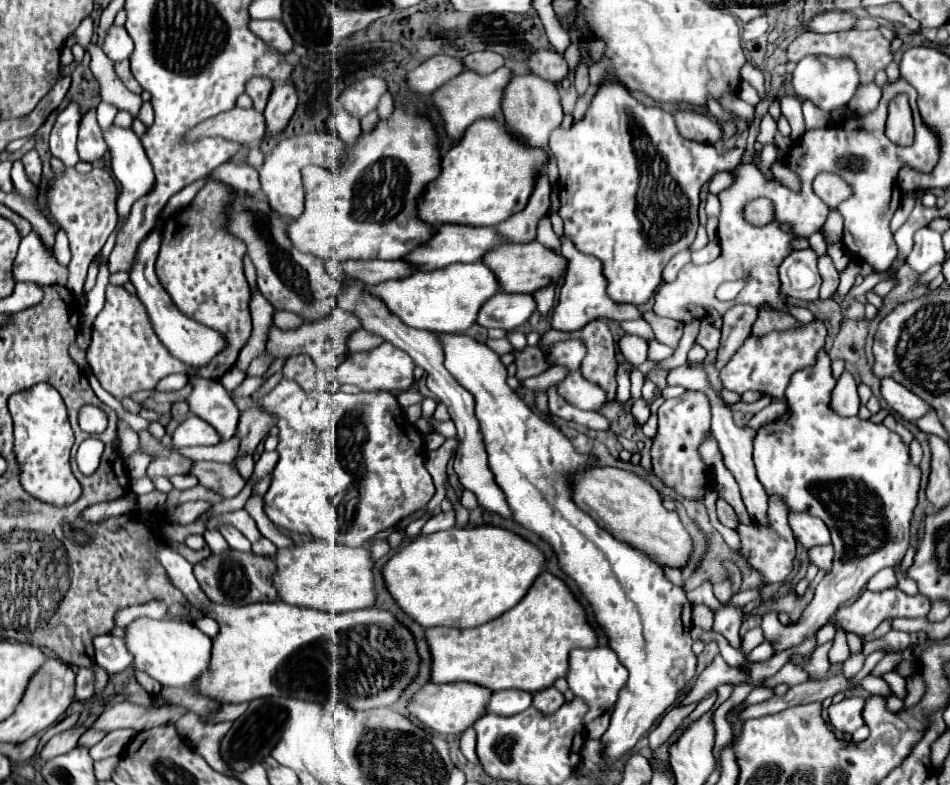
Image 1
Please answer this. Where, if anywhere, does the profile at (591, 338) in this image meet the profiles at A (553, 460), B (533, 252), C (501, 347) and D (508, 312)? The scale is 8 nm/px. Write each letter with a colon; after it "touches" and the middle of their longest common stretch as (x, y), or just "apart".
A: apart
B: apart
C: apart
D: apart

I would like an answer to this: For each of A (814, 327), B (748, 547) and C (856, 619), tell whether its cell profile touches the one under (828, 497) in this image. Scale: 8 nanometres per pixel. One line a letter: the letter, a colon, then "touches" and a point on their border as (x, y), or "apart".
A: touches (799, 371)
B: touches (781, 500)
C: touches (846, 604)

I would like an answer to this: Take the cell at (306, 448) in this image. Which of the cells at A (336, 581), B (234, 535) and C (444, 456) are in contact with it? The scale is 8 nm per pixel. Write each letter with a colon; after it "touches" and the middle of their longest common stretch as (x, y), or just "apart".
A: touches (336, 543)
B: apart
C: touches (431, 478)

